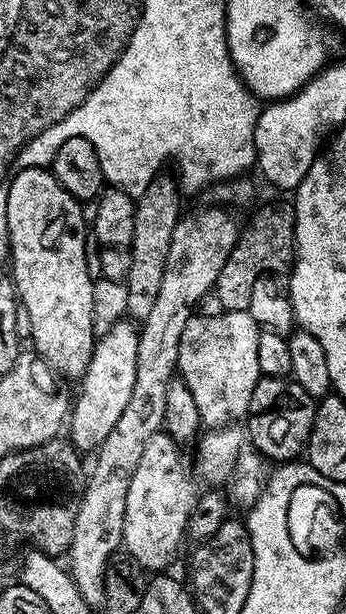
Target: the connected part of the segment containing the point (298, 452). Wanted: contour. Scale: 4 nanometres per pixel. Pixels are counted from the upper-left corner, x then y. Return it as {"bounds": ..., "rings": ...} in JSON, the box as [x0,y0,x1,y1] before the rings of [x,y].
{"bounds":[247,377,317,464],"rings":[[[261,377],[251,392],[251,404],[247,415],[247,438],[254,450],[274,463],[284,464],[300,459],[311,436],[311,424],[315,424],[317,402],[292,377]]]}

